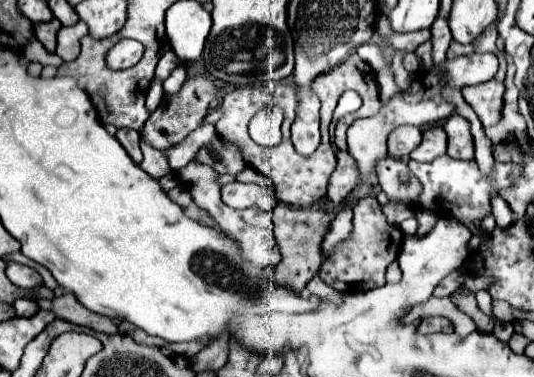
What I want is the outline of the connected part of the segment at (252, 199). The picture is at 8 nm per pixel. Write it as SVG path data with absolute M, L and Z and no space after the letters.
M233 181L233 183L223 185L221 195L223 195L223 203L229 205L229 207L233 207L233 209L255 207L257 197L259 197L259 185Z

